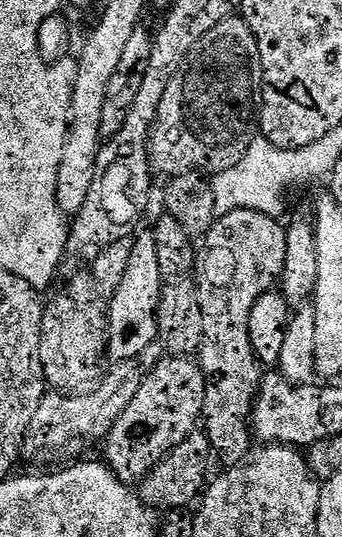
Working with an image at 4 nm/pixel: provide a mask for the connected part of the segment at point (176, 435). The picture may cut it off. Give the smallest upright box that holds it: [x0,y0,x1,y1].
[104,357,206,485]

